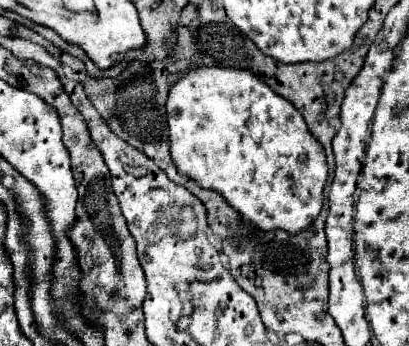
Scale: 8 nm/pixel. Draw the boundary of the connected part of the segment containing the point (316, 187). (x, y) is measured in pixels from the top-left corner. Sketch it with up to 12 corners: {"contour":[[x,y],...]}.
{"contour":[[241,68],[169,90],[177,172],[293,234],[323,208],[323,148]]}

